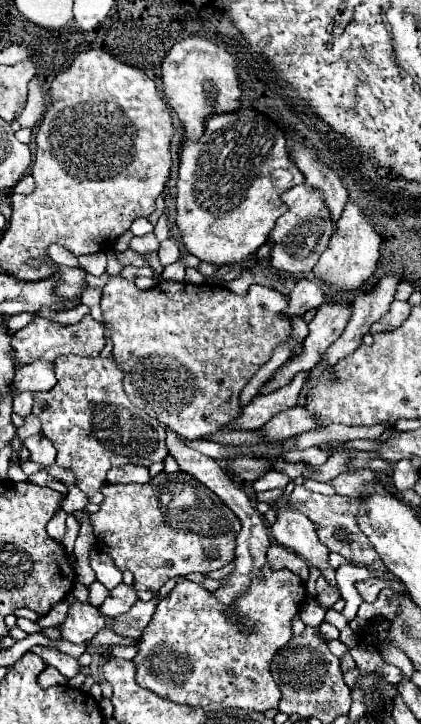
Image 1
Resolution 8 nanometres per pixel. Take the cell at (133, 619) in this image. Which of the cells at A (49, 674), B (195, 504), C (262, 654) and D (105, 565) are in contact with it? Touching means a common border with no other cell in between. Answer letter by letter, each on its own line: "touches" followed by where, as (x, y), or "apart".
A: apart
B: touches (148, 600)
C: touches (150, 621)
D: apart

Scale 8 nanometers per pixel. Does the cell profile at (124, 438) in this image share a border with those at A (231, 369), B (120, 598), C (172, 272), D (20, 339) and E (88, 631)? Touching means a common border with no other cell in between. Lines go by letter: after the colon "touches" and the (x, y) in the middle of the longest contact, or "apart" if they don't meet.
A: touches (127, 394)
B: apart
C: apart
D: touches (77, 355)
E: apart

